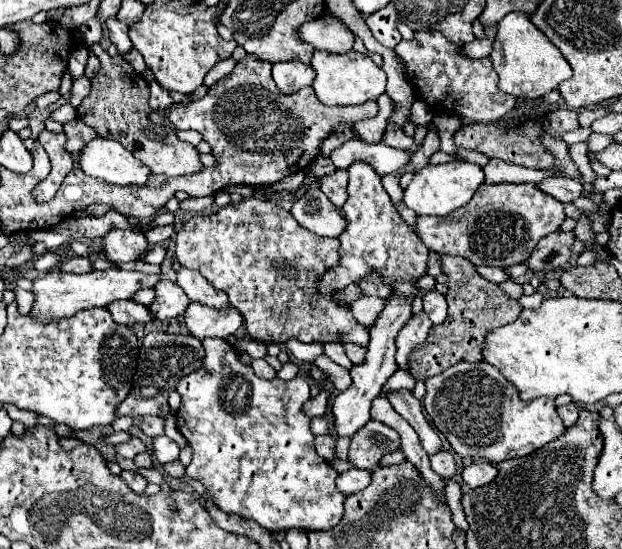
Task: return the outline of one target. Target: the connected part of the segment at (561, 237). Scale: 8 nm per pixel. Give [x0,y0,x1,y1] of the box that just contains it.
[525,231,575,271]

